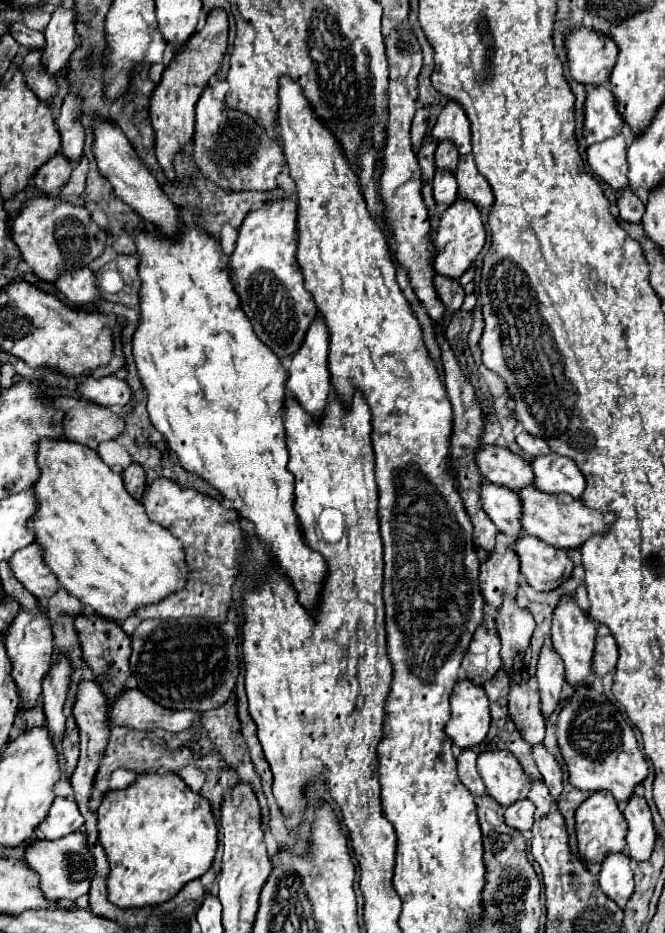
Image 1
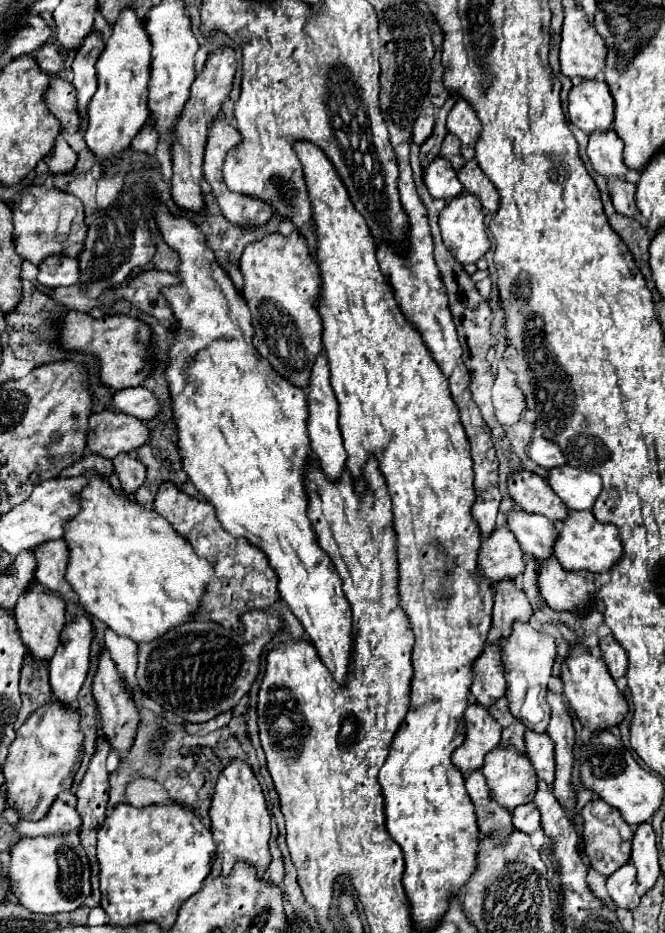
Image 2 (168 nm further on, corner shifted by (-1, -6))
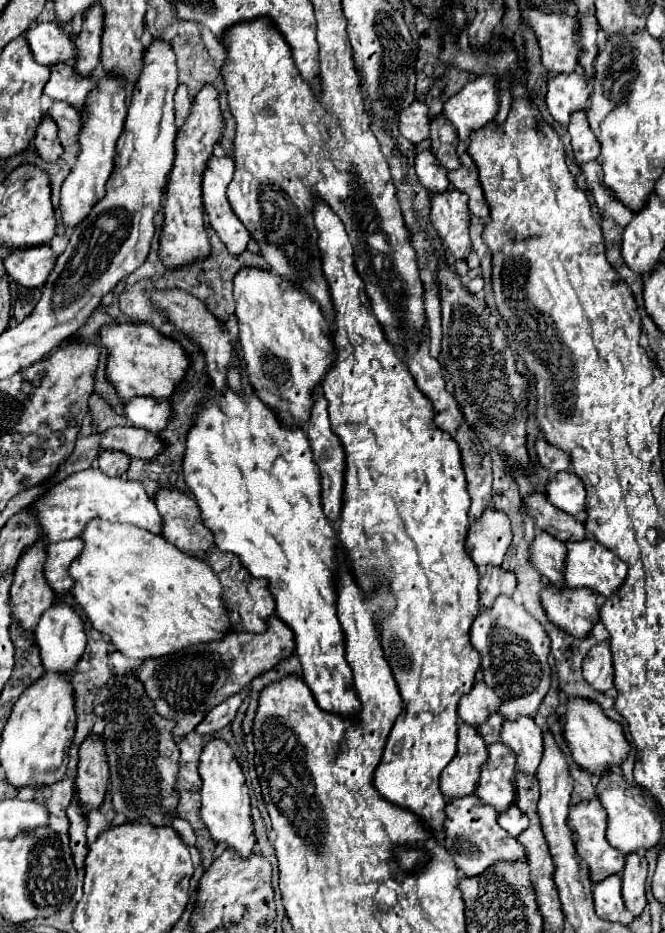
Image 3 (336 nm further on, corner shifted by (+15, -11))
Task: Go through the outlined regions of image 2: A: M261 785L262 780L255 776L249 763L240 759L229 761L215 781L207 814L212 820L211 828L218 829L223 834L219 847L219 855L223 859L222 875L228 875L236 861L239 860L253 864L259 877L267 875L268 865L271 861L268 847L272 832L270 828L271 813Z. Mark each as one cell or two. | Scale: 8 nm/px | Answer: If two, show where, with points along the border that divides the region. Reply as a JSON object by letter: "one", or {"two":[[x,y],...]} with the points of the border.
{"A":"one"}

